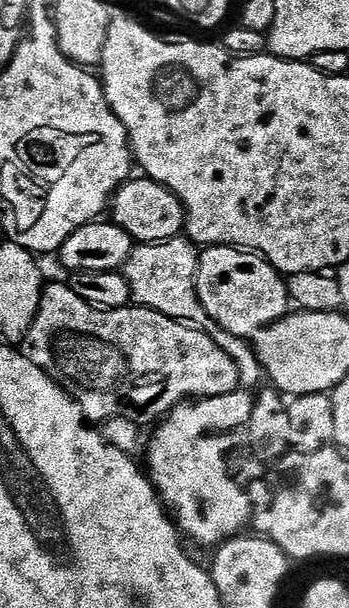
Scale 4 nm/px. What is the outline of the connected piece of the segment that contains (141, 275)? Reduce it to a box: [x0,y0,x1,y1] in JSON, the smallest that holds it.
[121,237,265,388]

